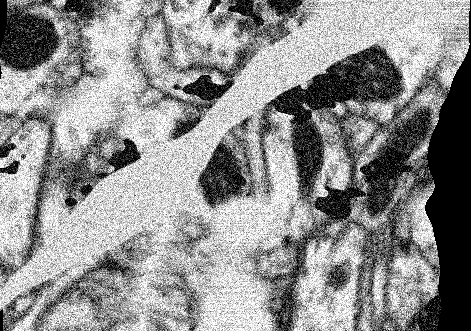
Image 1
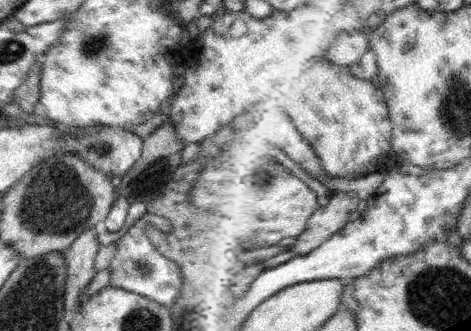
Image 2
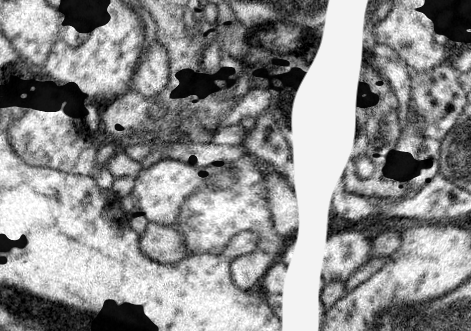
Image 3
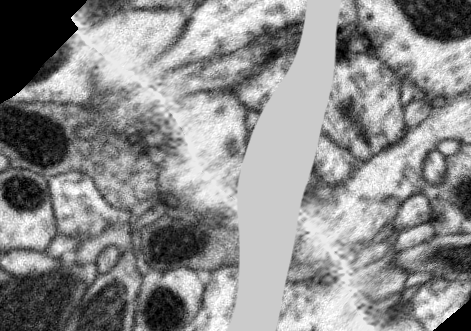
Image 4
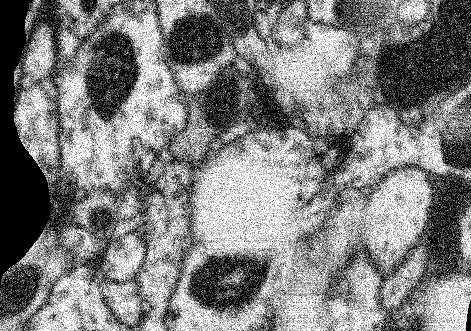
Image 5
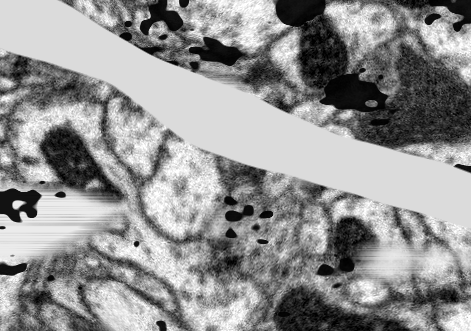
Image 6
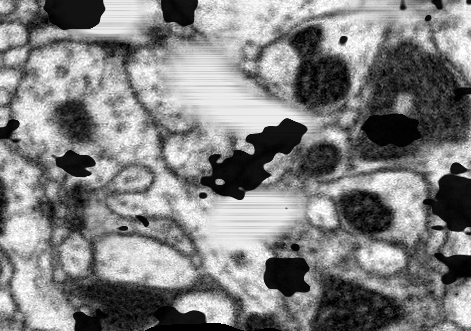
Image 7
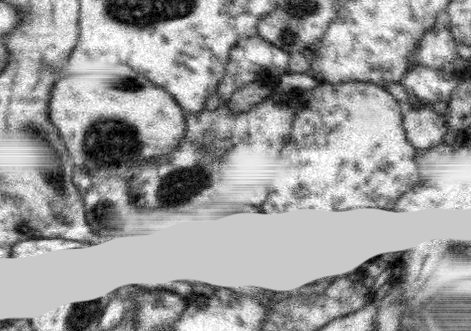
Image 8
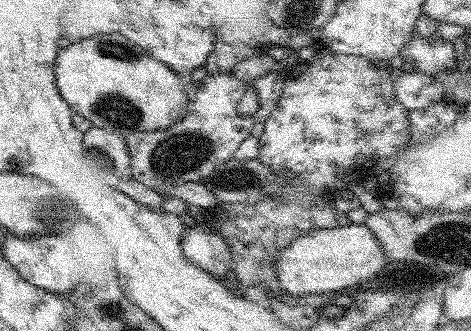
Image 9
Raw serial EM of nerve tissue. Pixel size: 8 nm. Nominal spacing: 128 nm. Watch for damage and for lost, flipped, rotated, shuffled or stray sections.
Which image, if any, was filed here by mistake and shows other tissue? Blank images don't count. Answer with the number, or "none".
3

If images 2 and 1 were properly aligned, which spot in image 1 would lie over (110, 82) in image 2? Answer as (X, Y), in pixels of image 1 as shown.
(323, 301)

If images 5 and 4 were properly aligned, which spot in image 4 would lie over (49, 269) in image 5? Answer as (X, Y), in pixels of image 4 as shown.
(461, 250)

